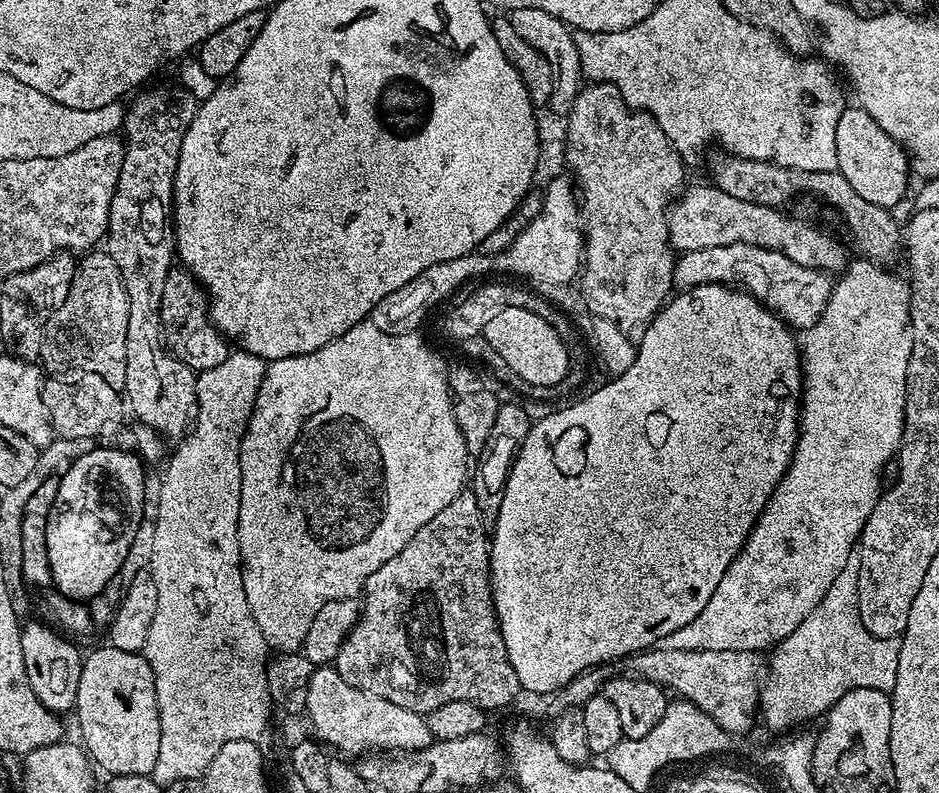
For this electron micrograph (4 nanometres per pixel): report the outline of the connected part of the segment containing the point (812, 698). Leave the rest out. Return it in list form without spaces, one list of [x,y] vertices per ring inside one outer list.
[[[853,554],[846,558],[846,566],[830,582],[830,590],[802,618],[798,630],[794,634],[787,636],[781,644],[771,649],[772,661],[767,661],[766,675],[762,680],[760,690],[760,703],[758,705],[758,716],[768,728],[773,728],[776,734],[783,733],[791,724],[804,724],[807,720],[823,717],[846,694],[855,688],[869,688],[870,690],[882,690],[891,694],[894,690],[894,682],[898,678],[898,658],[900,657],[900,640],[883,640],[877,636],[871,636],[862,626],[860,615],[858,614],[858,570],[860,569],[859,555]]]

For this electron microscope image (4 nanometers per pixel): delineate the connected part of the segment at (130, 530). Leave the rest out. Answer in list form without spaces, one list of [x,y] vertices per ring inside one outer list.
[[[97,446],[82,458],[78,458],[68,472],[59,477],[60,485],[55,485],[54,491],[56,493],[56,501],[52,503],[52,509],[48,514],[48,521],[46,522],[46,558],[50,566],[50,574],[52,575],[52,584],[55,591],[68,596],[69,599],[77,602],[88,602],[91,596],[96,596],[116,575],[120,572],[120,567],[124,564],[124,559],[128,556],[128,551],[132,548],[132,543],[135,545],[138,540],[138,530],[141,521],[145,519],[144,514],[144,468],[141,457],[135,451],[123,452],[120,448],[103,448]]]

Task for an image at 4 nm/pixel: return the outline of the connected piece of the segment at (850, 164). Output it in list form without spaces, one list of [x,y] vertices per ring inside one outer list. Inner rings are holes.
[[[858,106],[845,107],[844,113],[838,118],[836,133],[836,168],[846,178],[850,186],[866,202],[874,202],[874,206],[895,209],[895,204],[904,196],[908,188],[908,176],[910,177],[910,157],[866,110]]]

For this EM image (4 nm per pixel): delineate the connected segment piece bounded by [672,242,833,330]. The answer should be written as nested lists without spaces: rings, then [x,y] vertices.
[[[742,242],[726,246],[706,246],[702,250],[679,253],[676,256],[672,282],[680,290],[707,284],[735,286],[748,292],[759,304],[765,304],[793,330],[809,328],[818,320],[826,310],[826,302],[833,286],[829,273],[821,272],[819,268],[798,266],[798,262],[786,258],[786,254],[778,250]]]

